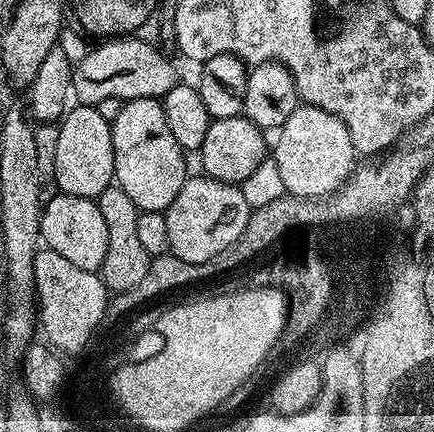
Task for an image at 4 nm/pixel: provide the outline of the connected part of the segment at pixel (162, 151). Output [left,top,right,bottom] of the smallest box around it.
[111,98,189,212]

